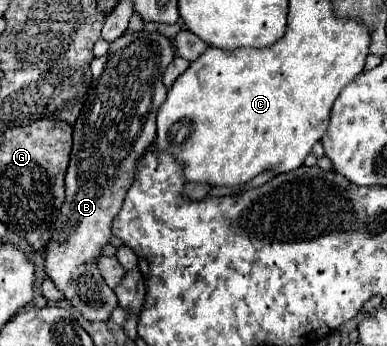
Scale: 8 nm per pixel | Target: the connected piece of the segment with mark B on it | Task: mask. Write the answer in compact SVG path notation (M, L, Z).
M140 30L140 32L126 32L122 34L120 38L116 38L112 44L110 44L110 50L102 56L102 58L94 58L92 64L90 64L90 70L92 70L92 88L88 92L88 102L84 104L82 108L82 114L78 116L76 124L74 124L74 148L72 148L72 158L70 158L70 166L68 166L68 174L66 174L66 202L62 206L62 216L57 216L51 227L52 235L46 244L46 272L48 276L52 278L52 282L64 292L64 296L82 312L84 318L88 320L108 320L112 310L118 306L118 298L116 294L108 288L108 284L104 282L100 270L98 270L98 258L102 256L102 248L106 244L110 244L110 238L112 238L112 220L114 216L120 212L122 208L122 202L124 202L124 196L128 192L128 188L132 186L134 182L134 170L136 170L136 162L142 158L142 154L154 144L154 138L156 138L156 112L160 108L160 104L166 100L166 86L162 84L162 74L166 70L166 66L174 60L176 56L176 46L172 46L172 38L160 34L160 32L146 32L146 30Z

